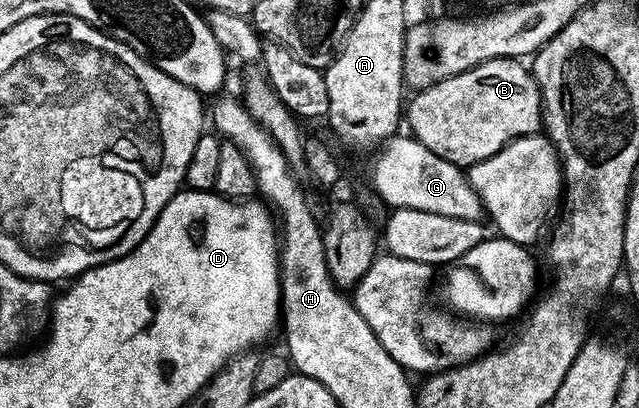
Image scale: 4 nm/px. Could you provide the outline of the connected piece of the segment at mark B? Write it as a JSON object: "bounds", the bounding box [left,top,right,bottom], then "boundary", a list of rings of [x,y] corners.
{"bounds":[404,57,543,169],"boundary":[[[499,57],[417,90],[407,102],[404,117],[417,141],[447,162],[467,169],[514,138],[539,132],[543,109],[531,70],[517,58]]]}

